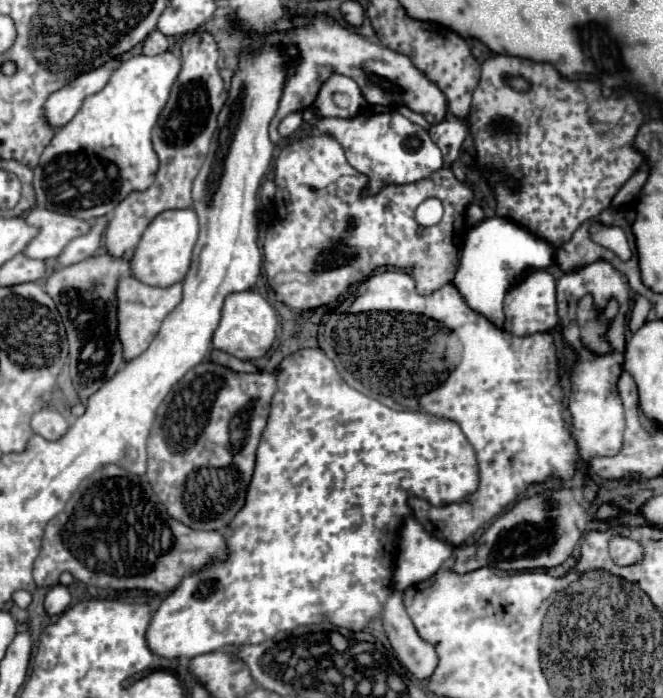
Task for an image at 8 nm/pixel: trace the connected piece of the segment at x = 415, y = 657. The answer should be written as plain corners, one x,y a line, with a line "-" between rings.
393,592
385,602
383,628
400,664
415,678
427,682
435,672
439,658
435,648
417,634
401,596
401,592

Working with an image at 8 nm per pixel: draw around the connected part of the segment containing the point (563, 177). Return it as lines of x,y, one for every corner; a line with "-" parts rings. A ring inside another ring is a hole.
491,56
483,62
481,68
481,80
473,92
473,104
471,104
471,116
473,116
473,126
471,126
471,136
475,142
475,154
477,154
477,164
481,166
481,174
487,180
487,184
491,186
495,200
497,200
497,216
513,220
517,224
521,224
523,228
527,228
529,232
533,232
535,236
547,240
549,244
553,244
555,248
559,248
561,244
569,242
573,232
589,218
599,216
605,208
609,208
611,198
615,196
615,192
643,166
645,156
641,152
637,152
633,148
633,140
635,134
639,130
639,126
643,124
643,114
635,102
635,98
631,94
613,94
609,98
605,98
601,94
601,84
599,82
591,82
591,80
563,80
559,78
559,72
551,66
551,64
543,64
543,62
533,62
533,60
521,60
515,56
-
503,74
511,74
511,76
525,76
531,82
531,90
529,92
515,92
511,86
507,86
507,82
503,80
-
507,180
515,180
519,184
519,188
511,188
507,184

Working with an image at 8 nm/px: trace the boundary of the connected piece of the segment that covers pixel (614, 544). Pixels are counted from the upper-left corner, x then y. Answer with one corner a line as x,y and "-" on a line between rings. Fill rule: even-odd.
613,536
613,540
609,542
609,552
617,566
631,566
643,556
643,548
639,542
621,536

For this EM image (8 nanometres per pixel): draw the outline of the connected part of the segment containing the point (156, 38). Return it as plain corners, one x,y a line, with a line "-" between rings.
153,30
153,32
145,38
143,48
141,48
141,52
147,54
147,56
155,56
155,54
161,54
161,52
165,52
165,50
169,50
169,38
167,38
165,34
161,34
159,30

